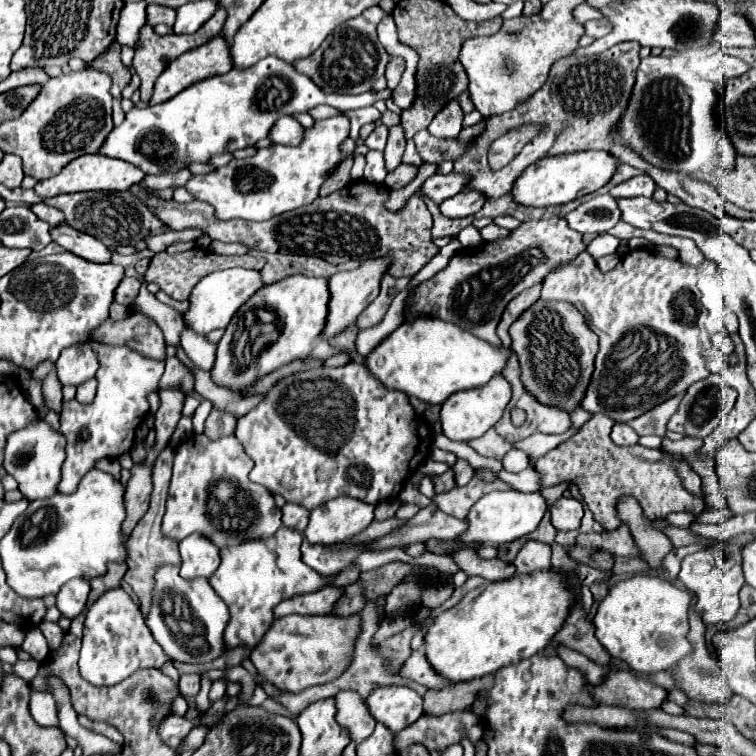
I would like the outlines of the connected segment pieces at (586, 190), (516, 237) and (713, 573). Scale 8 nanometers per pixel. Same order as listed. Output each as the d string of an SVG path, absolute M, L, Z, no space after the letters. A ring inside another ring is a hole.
M588 150L588 152L542 158L522 172L522 176L514 182L514 188L510 194L516 200L516 204L524 204L532 208L560 206L602 188L616 172L616 166L618 166L618 160L612 154L602 152L602 150Z
M554 216L548 220L528 220L506 240L482 242L476 248L462 248L444 270L418 286L414 310L418 314L432 314L440 320L452 322L462 330L484 338L492 346L502 346L496 336L496 326L506 304L522 290L542 282L552 268L576 258L584 252L584 248L582 234L574 232L564 218ZM488 276L502 278L502 282L488 282Z
M716 544L704 550L698 550L696 554L690 554L682 560L682 570L678 574L678 580L696 594L694 610L702 616L706 624L718 624L718 622L730 622L738 610L740 600L738 592L744 584L742 576L742 558L740 558L740 546L738 544Z

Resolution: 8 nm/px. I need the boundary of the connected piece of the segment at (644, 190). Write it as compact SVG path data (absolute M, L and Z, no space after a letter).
M638 174L618 186L614 186L610 190L610 196L614 198L630 198L630 196L652 196L652 192L656 190L656 184L652 182L652 178L648 178L648 174Z

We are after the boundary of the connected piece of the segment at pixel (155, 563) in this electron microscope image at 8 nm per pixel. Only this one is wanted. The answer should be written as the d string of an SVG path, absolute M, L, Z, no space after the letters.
M164 448L160 452L160 456L154 462L154 470L152 470L152 482L154 482L154 492L152 492L152 500L150 500L150 508L148 512L140 518L140 522L136 524L136 528L130 534L130 542L128 542L128 572L124 574L124 580L132 586L134 594L138 594L140 598L140 610L144 616L148 616L148 610L152 606L152 586L154 586L154 574L160 566L180 566L179 543L176 540L166 538L160 532L160 524L162 524L162 516L164 516L164 504L166 504L166 496L168 496L168 486L170 486L170 476L172 476L172 458L174 458L174 448Z

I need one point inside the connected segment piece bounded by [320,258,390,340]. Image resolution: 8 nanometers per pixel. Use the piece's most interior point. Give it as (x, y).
(350, 292)

